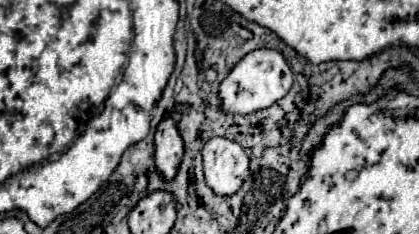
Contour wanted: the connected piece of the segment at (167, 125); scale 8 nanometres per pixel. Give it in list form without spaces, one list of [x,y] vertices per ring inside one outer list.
[[[164,118],[156,130],[156,170],[164,180],[172,180],[182,162],[182,138],[172,118]]]

